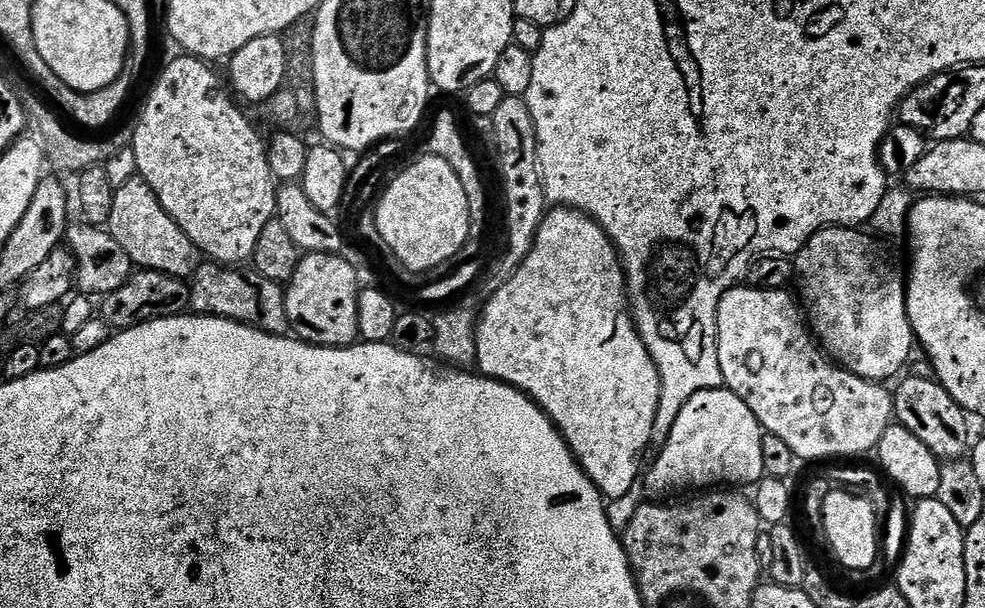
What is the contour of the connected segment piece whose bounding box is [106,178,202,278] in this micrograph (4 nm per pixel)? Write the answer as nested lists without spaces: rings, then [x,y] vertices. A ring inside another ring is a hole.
[[[137,178],[116,189],[106,230],[112,235],[114,242],[118,242],[118,246],[122,246],[126,254],[130,254],[137,269],[165,272],[181,278],[191,278],[200,271],[200,248],[194,246],[194,242],[181,230],[178,222],[170,218],[145,180]]]

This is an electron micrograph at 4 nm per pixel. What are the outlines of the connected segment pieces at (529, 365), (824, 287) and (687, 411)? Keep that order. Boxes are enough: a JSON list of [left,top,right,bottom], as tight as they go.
[[475,206,660,501],[794,226,914,382],[642,388,766,502]]

